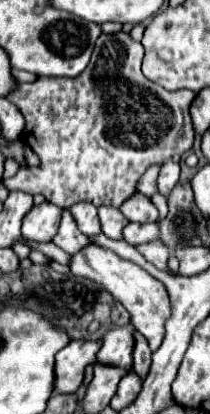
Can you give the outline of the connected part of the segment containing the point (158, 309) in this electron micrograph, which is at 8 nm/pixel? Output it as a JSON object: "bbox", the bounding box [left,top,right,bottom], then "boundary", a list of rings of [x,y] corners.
{"bbox":[68,245,170,351],"boundary":[[[86,245],[84,249],[80,249],[80,253],[74,253],[70,257],[68,267],[70,267],[70,273],[92,279],[104,289],[108,289],[128,309],[132,317],[132,325],[144,335],[150,349],[156,351],[160,347],[164,339],[164,323],[170,315],[170,299],[168,299],[168,291],[156,277],[152,277],[148,271],[134,265],[132,261],[126,261],[116,253],[102,249],[98,245]]]}

